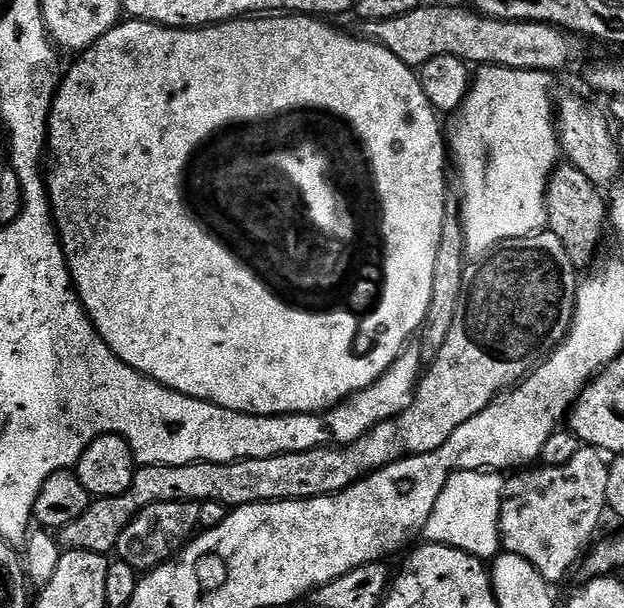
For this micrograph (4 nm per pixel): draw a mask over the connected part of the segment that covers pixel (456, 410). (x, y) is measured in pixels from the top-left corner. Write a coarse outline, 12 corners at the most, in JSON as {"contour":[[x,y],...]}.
{"contour":[[549,230],[468,263],[413,402],[346,446],[144,464],[57,536],[111,554],[150,504],[312,500],[449,434],[562,344]]}

